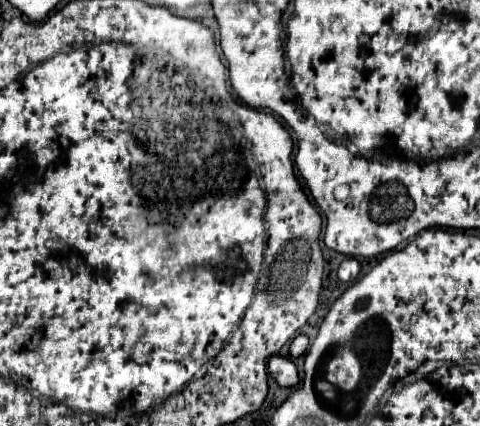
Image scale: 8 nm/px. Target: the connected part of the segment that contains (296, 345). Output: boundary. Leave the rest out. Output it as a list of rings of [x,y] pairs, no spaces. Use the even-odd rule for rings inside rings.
[[[298,334],[298,336],[292,340],[292,344],[290,344],[290,356],[296,358],[296,356],[304,354],[306,350],[308,350],[308,336]]]

